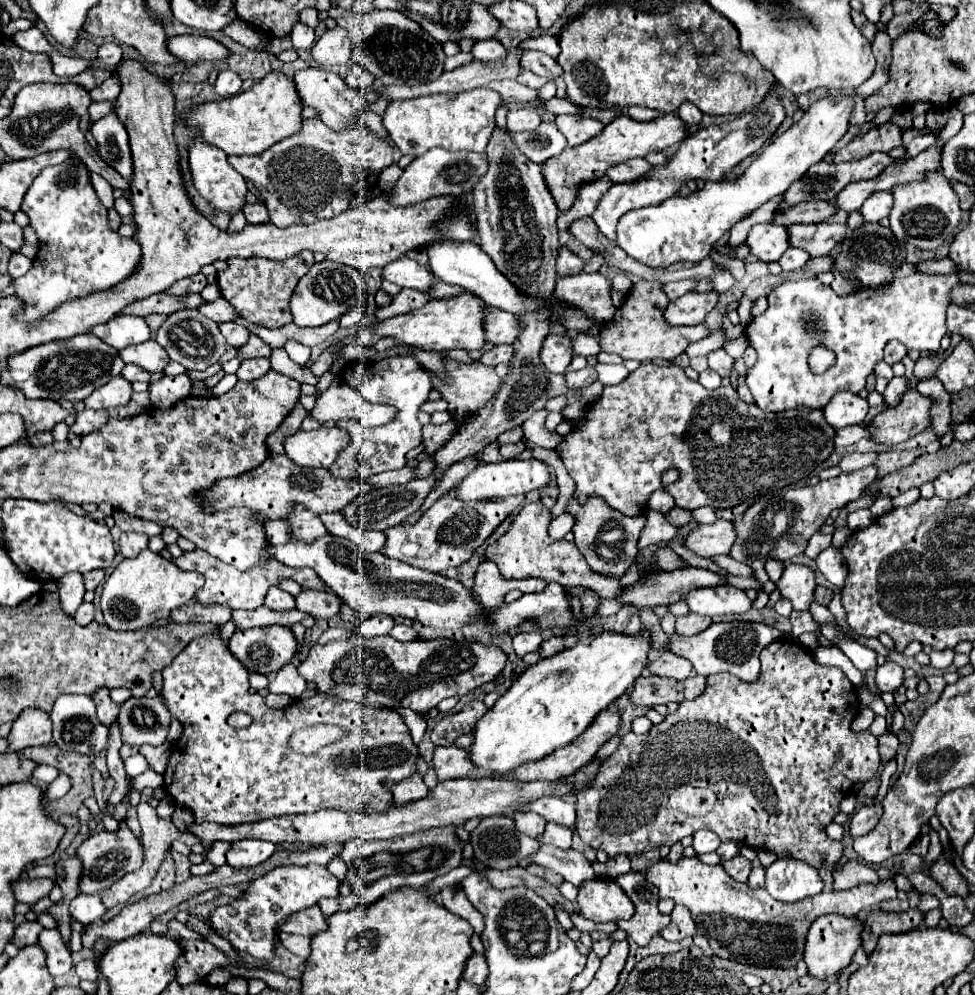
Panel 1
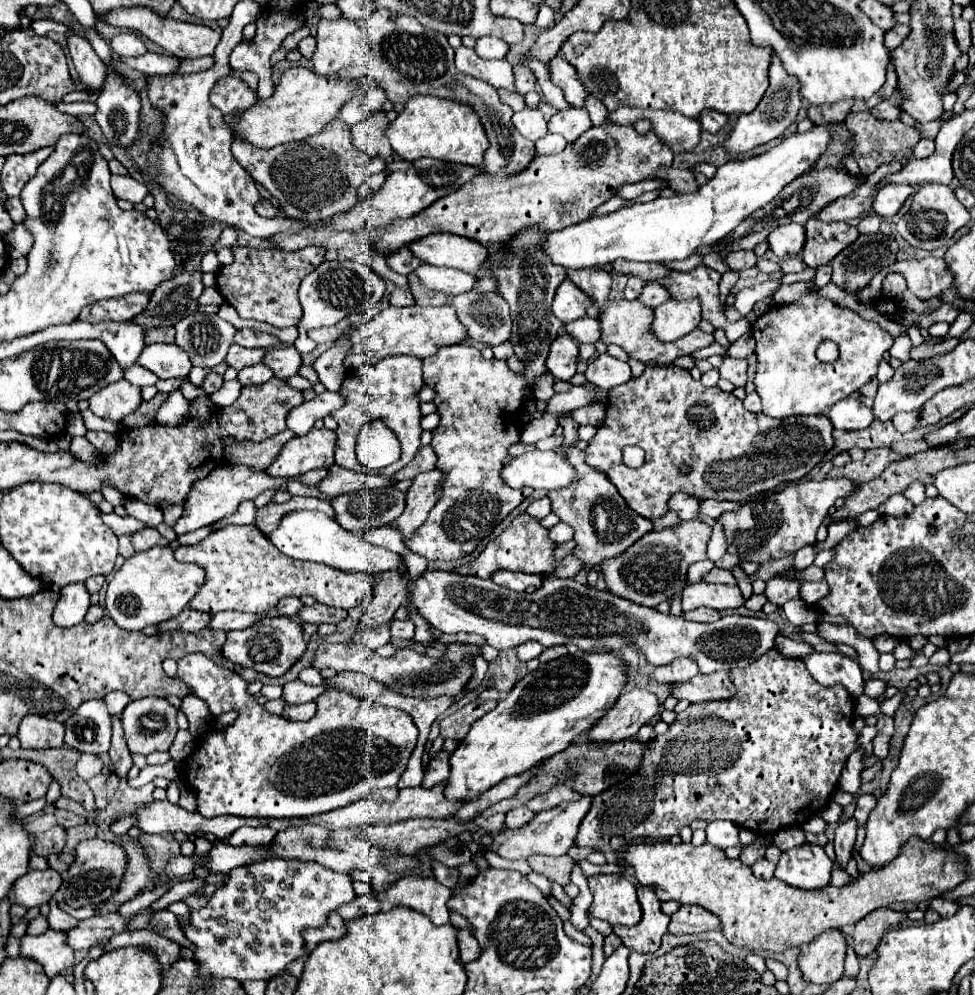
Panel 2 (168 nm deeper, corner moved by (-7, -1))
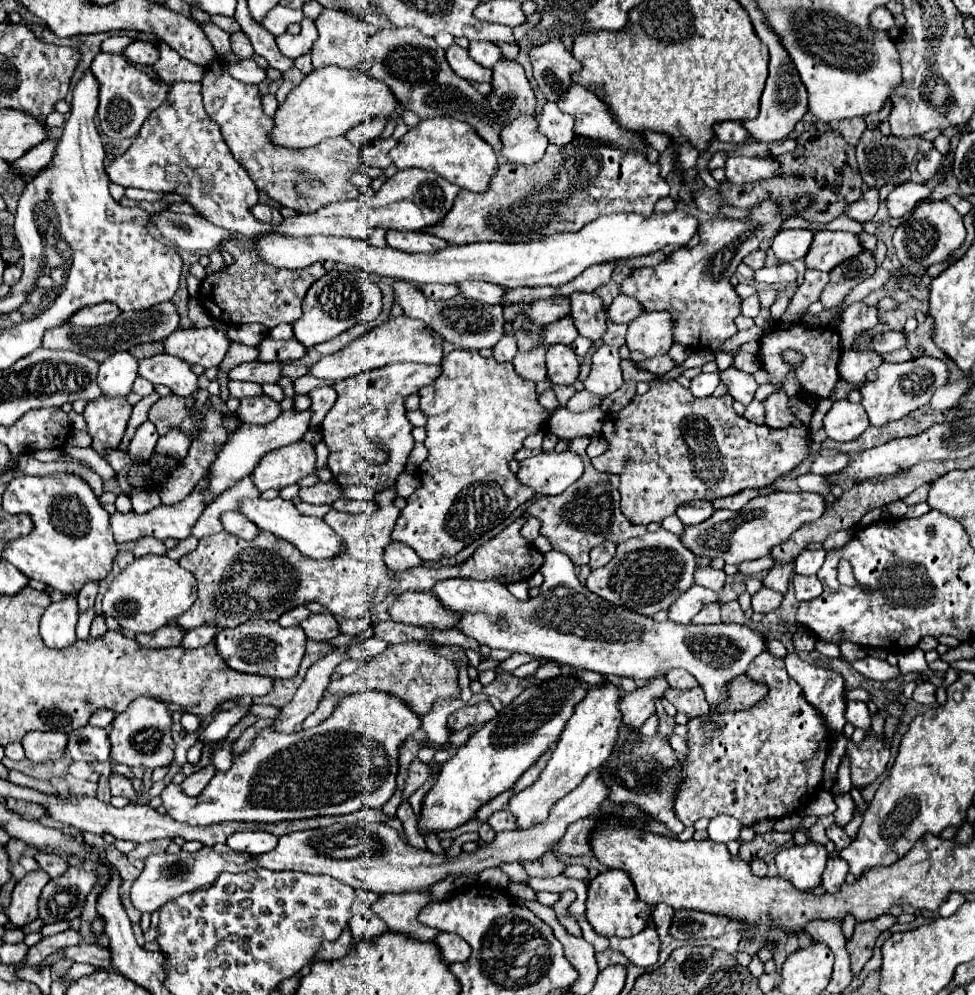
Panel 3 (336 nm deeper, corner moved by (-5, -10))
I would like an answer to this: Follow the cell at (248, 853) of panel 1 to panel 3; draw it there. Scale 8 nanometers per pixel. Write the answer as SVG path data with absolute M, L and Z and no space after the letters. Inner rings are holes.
M237 832L227 838L227 846L237 852L249 852L253 856L271 852L277 846L277 836L269 832Z

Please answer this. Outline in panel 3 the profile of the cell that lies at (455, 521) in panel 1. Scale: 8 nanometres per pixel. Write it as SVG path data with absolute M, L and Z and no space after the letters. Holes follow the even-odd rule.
M453 350L453 352L449 352L449 354L441 360L441 366L443 366L441 376L439 376L431 386L425 386L425 388L419 390L419 398L421 398L421 400L419 400L419 410L427 416L425 448L429 450L429 456L419 464L419 480L421 480L421 486L407 498L407 506L401 510L401 516L399 516L399 520L397 520L397 524L395 524L393 532L391 532L391 538L393 538L393 540L399 540L399 542L411 546L411 548L417 552L417 556L419 556L421 560L425 560L425 562L427 562L427 560L439 560L439 558L455 556L461 548L465 548L465 546L471 544L473 540L481 538L487 530L491 530L491 528L495 528L497 524L501 524L517 506L525 504L527 500L531 500L531 498L535 496L533 488L521 484L519 478L517 478L517 474L509 470L509 462L513 460L513 454L523 446L523 440L525 440L529 434L535 434L535 432L541 430L541 428L547 430L547 422L549 422L549 410L545 410L545 408L539 404L539 400L537 400L535 382L521 378L521 376L515 372L515 368L513 368L511 362L503 362L503 364L501 364L501 362L495 362L493 358L483 358L479 352Z

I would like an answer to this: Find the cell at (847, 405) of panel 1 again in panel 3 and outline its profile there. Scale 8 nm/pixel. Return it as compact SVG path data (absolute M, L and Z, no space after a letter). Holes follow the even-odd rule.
M835 400L831 410L823 418L823 428L829 438L837 442L855 440L865 432L869 426L869 420L865 416L865 410L861 404L853 404L849 400Z

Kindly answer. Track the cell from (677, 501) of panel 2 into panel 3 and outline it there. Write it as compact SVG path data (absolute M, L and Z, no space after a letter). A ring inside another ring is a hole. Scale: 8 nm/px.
M695 500L695 502L683 504L681 508L677 508L677 516L685 526L699 524L699 522L707 520L711 514L713 514L713 504L705 502L705 500Z

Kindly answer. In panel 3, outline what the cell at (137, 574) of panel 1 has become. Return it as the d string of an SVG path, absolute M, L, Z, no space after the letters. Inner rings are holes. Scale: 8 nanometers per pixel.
M149 554L145 558L135 558L109 586L103 598L103 614L113 616L123 628L133 634L155 632L161 626L175 622L175 618L187 612L197 600L195 576L181 568L179 562L169 556Z

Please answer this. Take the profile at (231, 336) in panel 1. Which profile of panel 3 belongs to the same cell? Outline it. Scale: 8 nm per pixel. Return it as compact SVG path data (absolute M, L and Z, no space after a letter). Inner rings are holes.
M267 336L257 348L261 362L295 362L307 354L307 348L297 338L275 340Z

